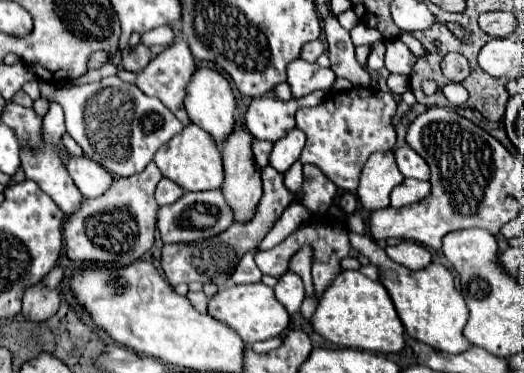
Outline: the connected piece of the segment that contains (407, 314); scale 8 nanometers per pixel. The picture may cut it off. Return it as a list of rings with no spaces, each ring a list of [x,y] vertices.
[[[349,233],[349,239],[351,239],[351,245],[357,251],[361,251],[365,257],[369,257],[369,261],[373,265],[379,265],[379,283],[391,295],[391,301],[393,301],[397,315],[399,315],[401,323],[405,325],[405,333],[409,337],[413,337],[421,343],[427,343],[433,349],[445,351],[445,353],[463,353],[471,347],[467,343],[467,339],[463,337],[463,327],[467,323],[469,309],[465,305],[463,295],[455,287],[453,273],[445,265],[431,261],[427,267],[423,267],[419,271],[411,271],[411,269],[391,261],[387,257],[387,253],[381,247],[377,247],[377,243],[369,235]]]

